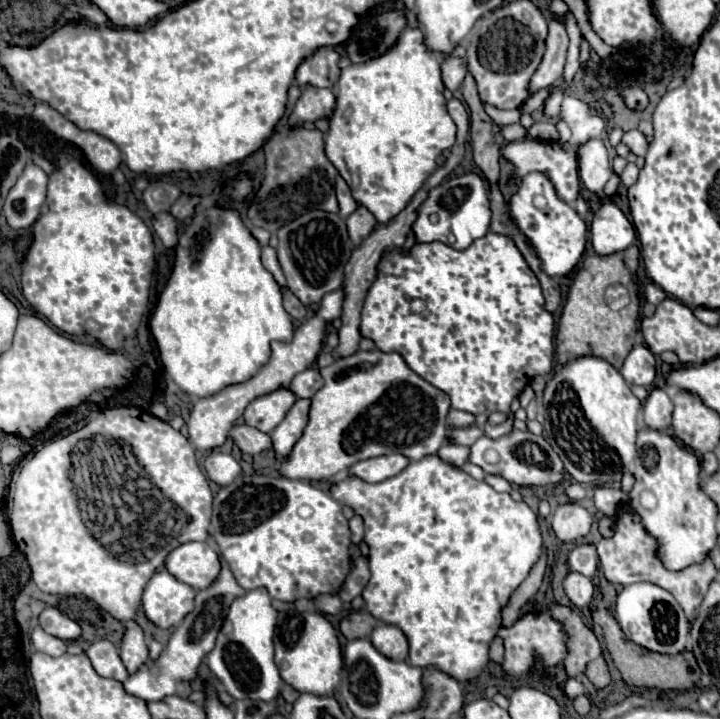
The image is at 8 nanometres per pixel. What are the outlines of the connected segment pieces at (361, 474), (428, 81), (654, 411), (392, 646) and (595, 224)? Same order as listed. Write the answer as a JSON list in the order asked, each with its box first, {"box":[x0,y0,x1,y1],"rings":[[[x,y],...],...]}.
[{"box":[349,454,409,482],"rings":[[[387,454],[387,456],[377,456],[377,458],[367,458],[349,468],[351,476],[357,476],[365,482],[381,482],[385,478],[391,478],[399,474],[409,460],[403,454]]]},{"box":[325,28,455,224],"rings":[[[405,28],[397,46],[381,54],[381,58],[369,58],[369,62],[341,70],[341,78],[335,84],[337,104],[329,118],[331,128],[325,134],[325,154],[349,184],[353,198],[369,208],[381,224],[387,224],[407,206],[413,194],[437,170],[437,156],[455,142],[455,124],[447,114],[443,90],[439,58],[423,46],[419,28]]]},{"box":[643,388,673,430],"rings":[[[653,388],[643,402],[643,422],[657,430],[669,430],[673,418],[673,402],[663,388]]]},{"box":[371,624,407,662],"rings":[[[379,624],[373,632],[371,632],[371,642],[373,646],[385,654],[387,658],[393,658],[397,662],[407,658],[407,638],[405,634],[397,628],[397,626],[389,626],[389,624]]]},{"box":[591,202,635,256],"rings":[[[605,202],[593,216],[591,242],[599,256],[609,256],[635,242],[635,228],[613,202]]]}]

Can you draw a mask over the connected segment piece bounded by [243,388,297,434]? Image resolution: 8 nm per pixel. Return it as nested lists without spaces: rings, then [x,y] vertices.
[[[277,388],[265,396],[255,398],[247,408],[245,408],[245,422],[261,432],[271,432],[287,414],[287,410],[295,402],[295,394],[289,388]]]

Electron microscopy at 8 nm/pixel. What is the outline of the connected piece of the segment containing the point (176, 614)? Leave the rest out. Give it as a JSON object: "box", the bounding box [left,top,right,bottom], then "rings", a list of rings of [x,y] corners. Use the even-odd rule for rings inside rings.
{"box":[141,570,195,628],"rings":[[[159,570],[143,592],[141,608],[155,626],[171,628],[193,610],[193,598],[195,590],[191,586],[179,582],[167,570]]]}

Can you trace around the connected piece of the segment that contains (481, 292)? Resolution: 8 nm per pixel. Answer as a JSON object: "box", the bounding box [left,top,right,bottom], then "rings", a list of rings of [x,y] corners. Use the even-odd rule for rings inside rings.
{"box":[361,232,553,414],"rings":[[[489,232],[487,236],[475,240],[467,250],[455,250],[443,242],[431,242],[431,244],[415,244],[409,252],[401,250],[391,250],[389,254],[385,254],[385,258],[381,258],[381,262],[377,264],[377,278],[371,284],[365,304],[363,304],[363,330],[361,336],[363,338],[371,338],[375,342],[375,346],[381,352],[399,352],[407,366],[417,372],[421,378],[425,378],[427,382],[431,382],[435,388],[447,392],[451,396],[451,406],[457,410],[465,410],[471,414],[481,414],[481,412],[509,412],[509,406],[513,402],[515,396],[519,396],[519,392],[529,384],[529,380],[537,374],[547,376],[553,370],[553,316],[543,308],[543,294],[541,294],[541,286],[537,282],[537,276],[533,274],[533,270],[529,270],[529,264],[525,262],[523,254],[517,250],[515,242],[511,238],[505,238],[501,234],[493,234]],[[413,298],[421,298],[427,302],[427,308],[421,314],[411,314],[409,304]]]}

